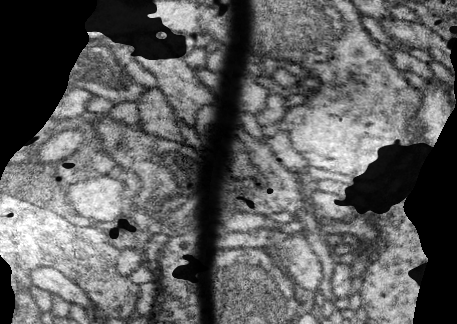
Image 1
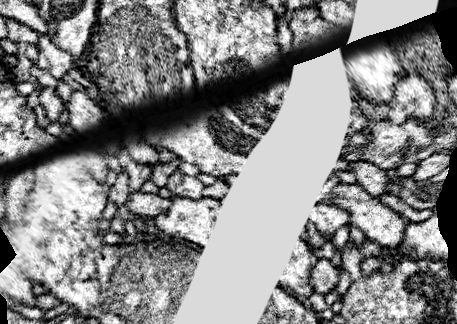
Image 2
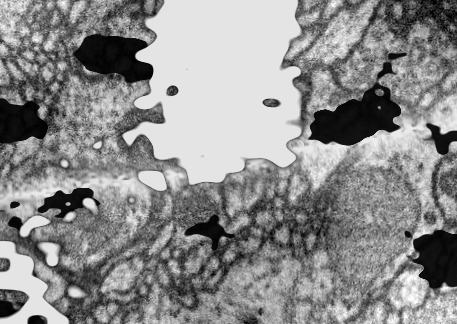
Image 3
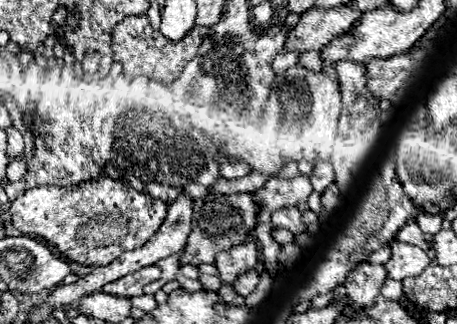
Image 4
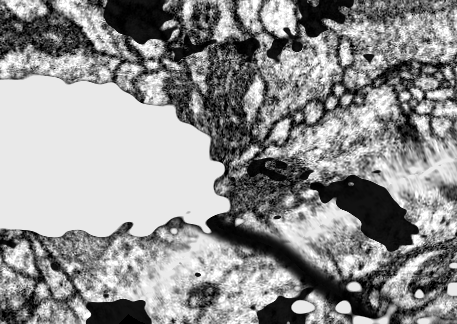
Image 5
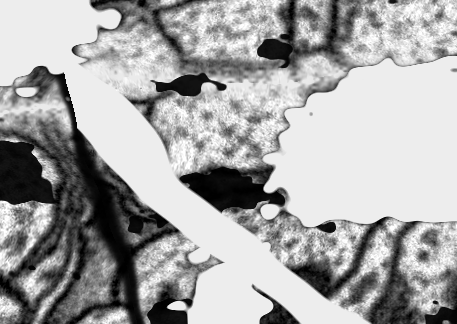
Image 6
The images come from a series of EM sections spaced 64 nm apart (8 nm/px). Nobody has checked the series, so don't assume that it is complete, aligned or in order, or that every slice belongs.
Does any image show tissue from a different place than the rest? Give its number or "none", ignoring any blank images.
6

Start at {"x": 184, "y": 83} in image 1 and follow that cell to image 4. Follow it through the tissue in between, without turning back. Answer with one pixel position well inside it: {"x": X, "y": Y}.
{"x": 388, "y": 32}

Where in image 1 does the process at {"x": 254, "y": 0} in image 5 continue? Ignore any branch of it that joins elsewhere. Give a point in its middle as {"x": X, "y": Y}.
{"x": 84, "y": 165}

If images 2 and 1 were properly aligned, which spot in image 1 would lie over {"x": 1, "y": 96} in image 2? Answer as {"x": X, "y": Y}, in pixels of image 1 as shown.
{"x": 381, "y": 309}

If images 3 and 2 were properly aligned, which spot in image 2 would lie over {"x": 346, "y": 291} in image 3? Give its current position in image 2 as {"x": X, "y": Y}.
{"x": 97, "y": 294}

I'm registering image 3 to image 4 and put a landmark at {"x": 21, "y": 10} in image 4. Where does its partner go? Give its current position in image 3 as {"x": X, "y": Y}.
{"x": 8, "y": 14}

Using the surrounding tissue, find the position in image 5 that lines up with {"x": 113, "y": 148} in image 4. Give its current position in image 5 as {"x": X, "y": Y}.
{"x": 320, "y": 174}

